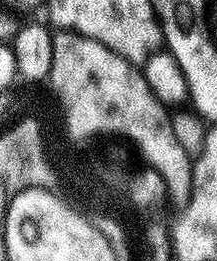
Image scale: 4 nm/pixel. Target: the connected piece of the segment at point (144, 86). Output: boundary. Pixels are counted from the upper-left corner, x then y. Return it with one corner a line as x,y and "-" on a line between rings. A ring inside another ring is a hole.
58,30
52,40
52,64
54,65
55,86
65,102
70,126
74,126
74,134
91,134
98,130
122,130
130,134
141,143
142,150
146,150
146,158
166,174
166,182
170,182
170,190
174,190
174,198
186,205
182,198
188,202
194,183
194,164
192,156
184,152
184,147
176,140
172,132
172,114
162,101
148,88
148,80
144,80
141,69
135,63
124,60
112,48
104,48
96,40
88,36
73,34
70,30

